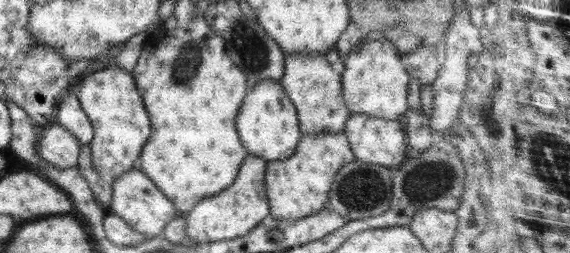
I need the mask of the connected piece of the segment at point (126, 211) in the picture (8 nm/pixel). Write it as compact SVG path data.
M137 166L116 177L112 185L110 214L124 219L128 226L142 234L150 237L162 235L168 222L180 215L174 203Z

